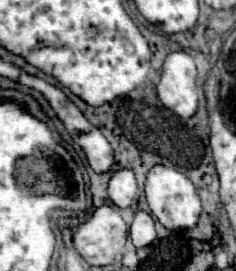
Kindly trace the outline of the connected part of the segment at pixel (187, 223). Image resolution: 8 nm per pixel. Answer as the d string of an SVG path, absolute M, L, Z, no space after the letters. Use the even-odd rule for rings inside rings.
M154 165L148 175L146 175L146 201L150 205L152 215L170 231L176 229L190 229L196 225L198 215L200 215L200 199L196 195L196 189L192 185L192 181L182 175L180 171L176 171L174 167L166 167L166 165Z

